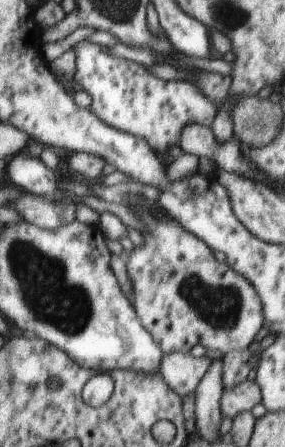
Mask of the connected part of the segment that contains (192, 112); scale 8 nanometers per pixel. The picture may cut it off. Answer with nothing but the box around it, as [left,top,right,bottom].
[72,39,216,159]

